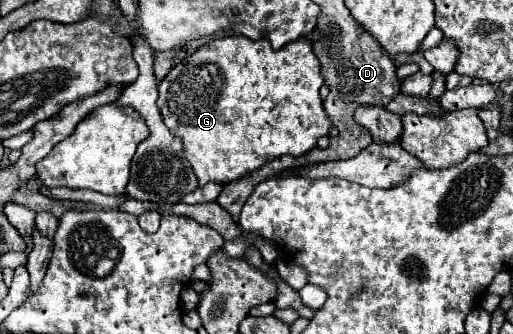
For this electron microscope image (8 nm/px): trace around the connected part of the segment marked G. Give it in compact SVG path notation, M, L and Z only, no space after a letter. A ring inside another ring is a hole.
M230 35L206 43L176 63L158 85L158 107L166 127L182 139L184 155L198 177L198 185L204 187L208 181L230 183L240 179L280 155L298 157L314 149L318 139L330 131L330 121L318 95L322 83L320 63L308 39L300 37L274 51L266 39L252 41L242 35Z

